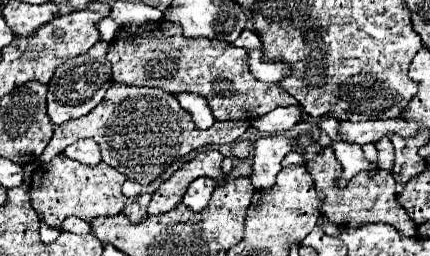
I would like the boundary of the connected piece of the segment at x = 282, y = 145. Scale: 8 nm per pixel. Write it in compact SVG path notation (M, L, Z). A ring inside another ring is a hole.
M275 134L255 140L255 158L253 158L255 182L251 184L257 190L275 184L275 176L281 170L281 160L294 146L298 145L303 150L309 144L313 144L313 136L309 134L301 134L298 138L300 139L291 139L287 134Z

